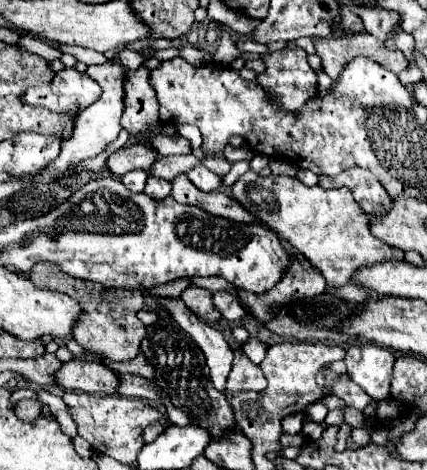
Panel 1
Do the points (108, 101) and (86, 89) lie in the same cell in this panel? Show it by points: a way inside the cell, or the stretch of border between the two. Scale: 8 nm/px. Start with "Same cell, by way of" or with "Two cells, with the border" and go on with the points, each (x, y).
Two cells, with the border (86, 72), (102, 88), (100, 97), (90, 105)

